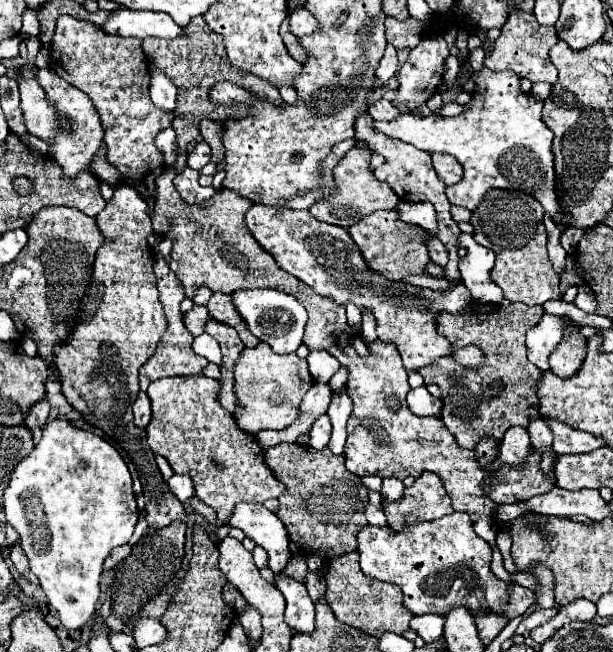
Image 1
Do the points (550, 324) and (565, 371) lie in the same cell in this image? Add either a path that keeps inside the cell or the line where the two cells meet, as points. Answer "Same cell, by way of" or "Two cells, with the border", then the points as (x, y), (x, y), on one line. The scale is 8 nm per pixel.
Two cells, with the border (550, 370), (548, 358), (551, 356), (551, 353), (553, 353), (554, 348), (563, 340), (566, 330), (569, 330), (570, 326), (574, 325)

